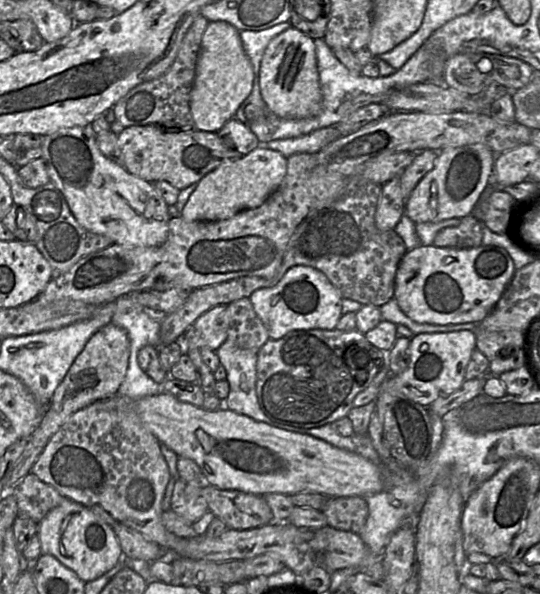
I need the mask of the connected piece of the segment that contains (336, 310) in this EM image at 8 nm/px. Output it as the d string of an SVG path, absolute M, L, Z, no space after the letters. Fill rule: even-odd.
M307 266L291 267L274 286L257 289L249 298L271 340L280 339L297 330L333 330L342 316L339 291L326 275Z

